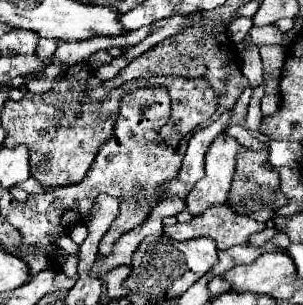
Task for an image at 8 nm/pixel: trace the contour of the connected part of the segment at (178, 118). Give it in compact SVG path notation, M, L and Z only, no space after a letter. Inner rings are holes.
M165 77L163 85L167 85L173 103L173 115L165 125L165 143L177 147L187 133L217 111L215 91L207 79L191 77Z

